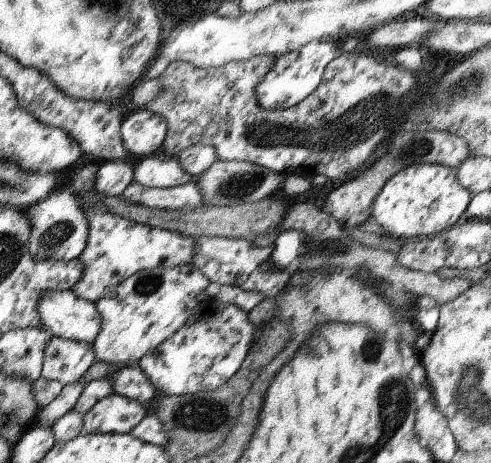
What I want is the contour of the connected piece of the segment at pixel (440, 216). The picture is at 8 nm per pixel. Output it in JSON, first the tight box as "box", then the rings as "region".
{"box":[371,163,472,238],"region":[[[435,163],[408,166],[385,183],[372,204],[371,216],[394,238],[424,238],[450,229],[466,212],[472,195],[457,180],[456,170]]]}

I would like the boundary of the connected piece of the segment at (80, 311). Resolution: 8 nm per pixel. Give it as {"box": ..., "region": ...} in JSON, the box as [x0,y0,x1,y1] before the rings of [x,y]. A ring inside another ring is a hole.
{"box":[38,290,100,345],"region":[[[48,290],[38,300],[38,316],[54,337],[94,345],[100,332],[100,314],[90,300],[69,290]]]}

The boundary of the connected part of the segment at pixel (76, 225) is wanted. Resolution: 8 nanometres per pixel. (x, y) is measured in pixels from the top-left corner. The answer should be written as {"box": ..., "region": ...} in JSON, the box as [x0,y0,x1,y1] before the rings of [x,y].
{"box":[26,189,90,260],"region":[[[71,189],[60,190],[60,194],[52,192],[46,200],[38,202],[26,209],[26,214],[32,222],[30,230],[31,254],[36,260],[53,259],[68,260],[79,258],[87,246],[90,234],[90,224],[84,210],[78,204],[78,196]]]}

